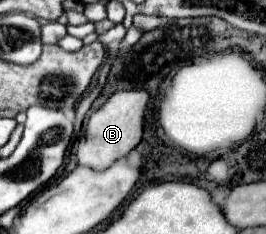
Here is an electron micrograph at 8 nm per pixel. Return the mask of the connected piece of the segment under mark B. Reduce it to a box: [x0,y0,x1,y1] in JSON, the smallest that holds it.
[77,90,149,170]

